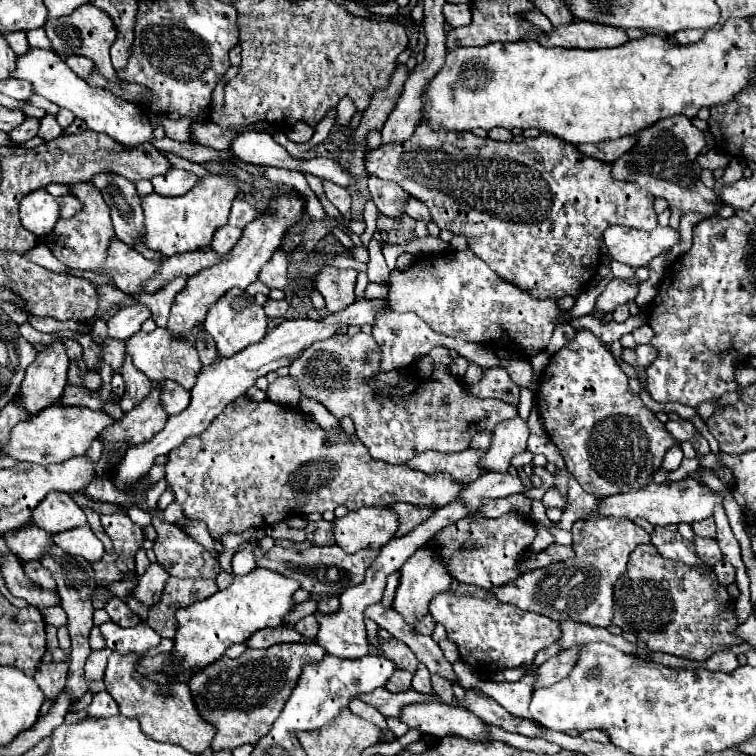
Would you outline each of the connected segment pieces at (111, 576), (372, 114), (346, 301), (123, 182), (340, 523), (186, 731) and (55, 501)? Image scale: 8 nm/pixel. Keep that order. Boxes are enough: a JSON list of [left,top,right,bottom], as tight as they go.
[[94,514,144,588],[350,66,410,148],[314,268,356,312],[92,174,144,246],[332,508,398,554],[104,652,216,754],[32,492,86,532]]

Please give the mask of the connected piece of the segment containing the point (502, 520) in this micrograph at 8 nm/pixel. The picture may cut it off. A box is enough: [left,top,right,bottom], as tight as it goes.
[432,514,536,588]

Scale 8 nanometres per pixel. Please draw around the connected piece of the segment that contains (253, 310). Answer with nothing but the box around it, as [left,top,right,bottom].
[204,288,268,358]

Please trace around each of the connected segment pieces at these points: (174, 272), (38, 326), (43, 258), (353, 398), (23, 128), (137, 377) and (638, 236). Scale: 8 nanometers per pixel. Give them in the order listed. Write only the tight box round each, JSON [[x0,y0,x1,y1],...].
[[146,250,222,294],[28,315,92,334],[24,242,66,272],[290,332,518,464],[8,118,40,146],[120,356,152,412],[602,226,680,270]]

